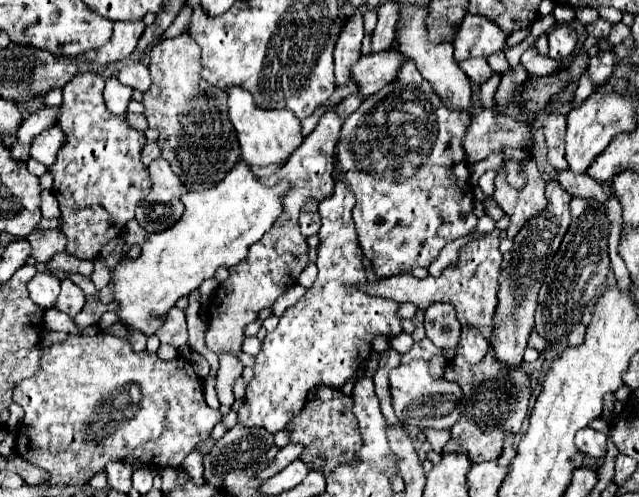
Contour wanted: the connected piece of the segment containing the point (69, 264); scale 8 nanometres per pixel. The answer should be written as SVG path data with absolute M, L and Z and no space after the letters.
M62 251L62 253L54 255L54 257L46 263L46 267L50 267L52 271L60 269L60 271L66 271L66 273L82 273L82 275L90 277L92 271L94 271L94 261L92 261L92 263L86 263L86 261L74 259L72 255L66 255L66 251Z

